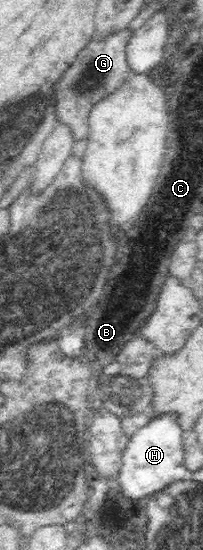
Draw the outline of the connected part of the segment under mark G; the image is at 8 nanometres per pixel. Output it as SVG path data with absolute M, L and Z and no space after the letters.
M126 28L105 37L95 36L80 52L73 69L65 73L65 81L61 81L61 89L57 89L57 107L59 107L59 115L71 124L71 130L77 135L87 133L87 123L89 123L93 102L105 92L110 92L131 73L132 67L129 65L127 47L132 35L133 31Z

